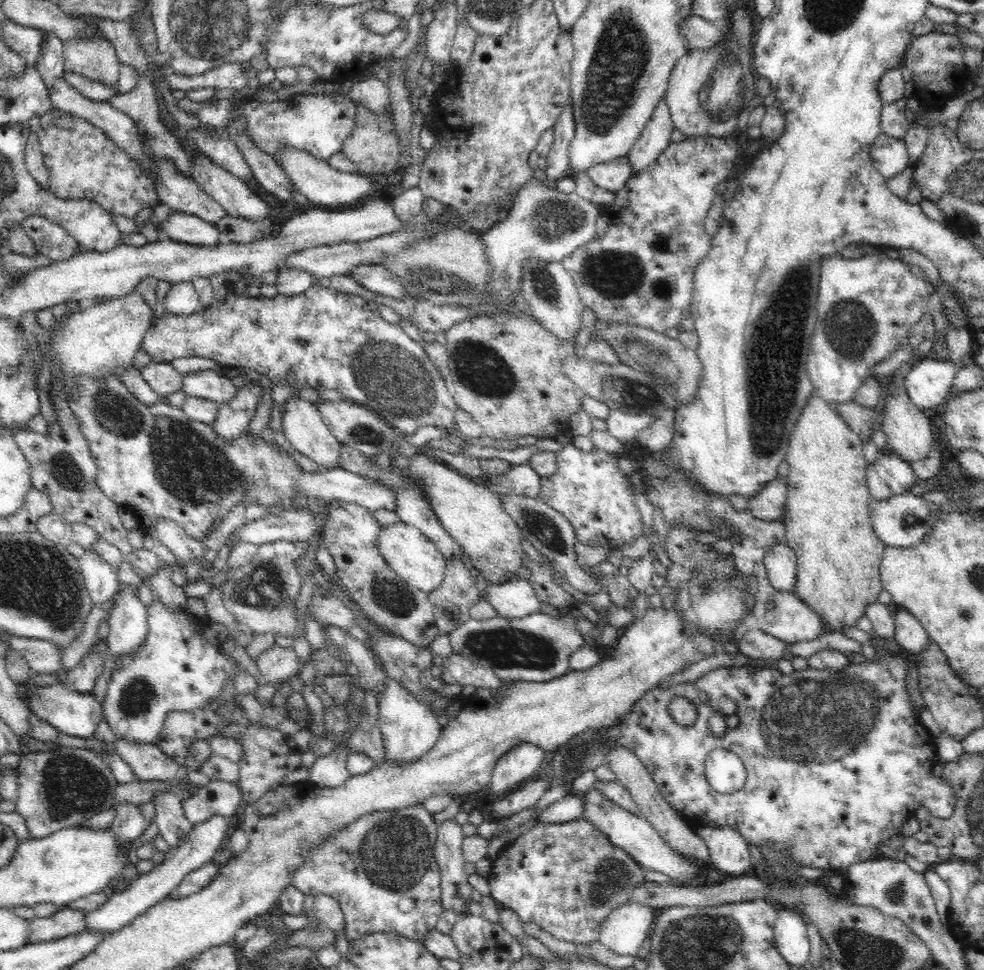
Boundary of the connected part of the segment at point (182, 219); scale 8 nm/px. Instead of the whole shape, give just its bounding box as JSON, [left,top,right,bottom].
[155,212,220,246]

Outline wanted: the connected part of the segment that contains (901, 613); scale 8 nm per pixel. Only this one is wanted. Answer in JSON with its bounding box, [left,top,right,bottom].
[894,607,930,654]

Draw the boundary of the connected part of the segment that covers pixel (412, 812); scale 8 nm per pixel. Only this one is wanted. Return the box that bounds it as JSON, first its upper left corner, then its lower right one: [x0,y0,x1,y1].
[289,803,444,944]

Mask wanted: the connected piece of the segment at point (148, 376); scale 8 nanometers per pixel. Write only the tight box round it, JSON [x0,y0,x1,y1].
[141,362,182,396]

